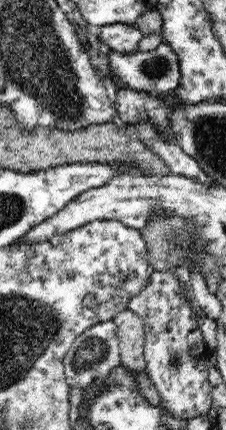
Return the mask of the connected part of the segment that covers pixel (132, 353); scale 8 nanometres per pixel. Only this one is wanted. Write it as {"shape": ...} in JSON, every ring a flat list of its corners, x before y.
{"shape":[[129,308,117,313,112,319,116,325,116,334,120,339,120,360,123,366,143,372,146,368,144,357,145,330,141,317]]}

